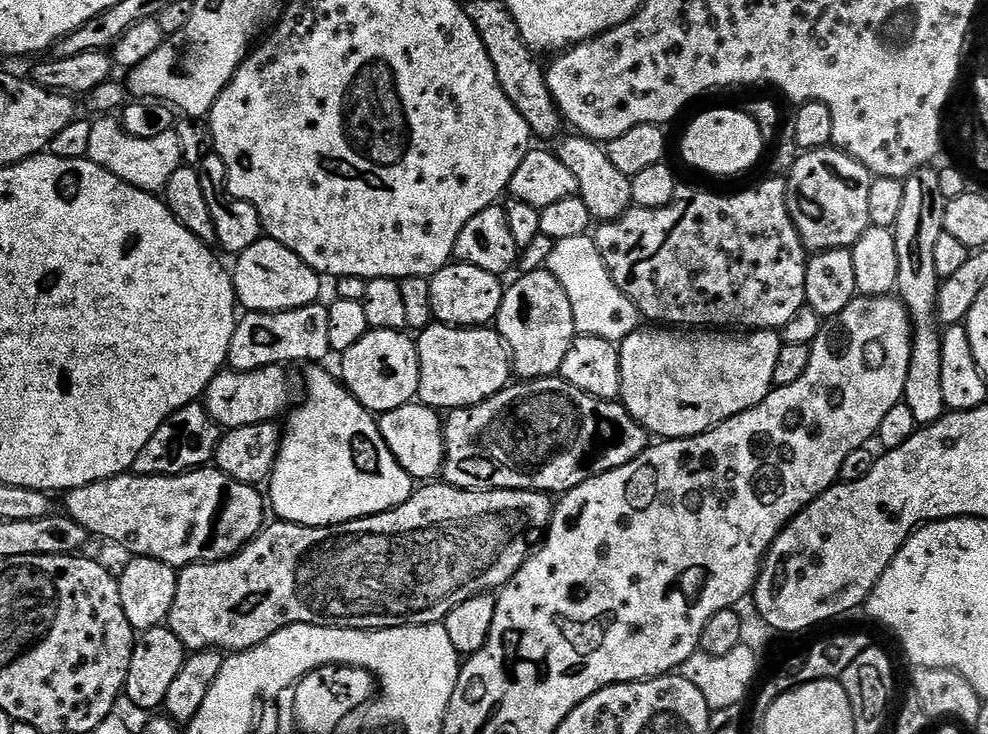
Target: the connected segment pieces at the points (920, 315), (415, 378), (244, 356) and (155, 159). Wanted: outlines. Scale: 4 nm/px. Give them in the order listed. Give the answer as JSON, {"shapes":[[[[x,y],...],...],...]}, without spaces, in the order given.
{"shapes":[[[[935,167],[920,168],[904,181],[906,199],[898,213],[895,226],[898,246],[898,299],[904,303],[910,321],[912,349],[910,370],[906,374],[906,386],[902,403],[910,406],[917,426],[933,424],[946,411],[942,398],[942,324],[938,319],[941,280],[934,271],[934,246],[938,234],[944,232],[945,198],[940,185],[940,174]]],[[[381,328],[369,330],[361,340],[354,342],[354,346],[350,346],[350,350],[343,352],[341,360],[344,360],[340,364],[341,370],[344,371],[344,376],[342,375],[344,387],[369,412],[383,414],[390,410],[398,410],[398,406],[411,404],[417,399],[420,391],[420,359],[416,349],[416,340],[407,331],[395,332]]],[[[317,302],[285,312],[249,312],[236,322],[234,338],[230,338],[227,367],[233,372],[253,372],[271,364],[293,366],[299,360],[324,362],[330,356],[330,318],[327,307]]],[[[96,118],[92,120],[90,130],[90,148],[87,159],[98,166],[110,170],[122,182],[130,182],[138,190],[146,190],[153,194],[163,193],[166,182],[170,182],[170,174],[182,166],[182,147],[179,145],[175,130],[162,134],[159,138],[134,138],[126,134],[126,130],[116,118]]]]}

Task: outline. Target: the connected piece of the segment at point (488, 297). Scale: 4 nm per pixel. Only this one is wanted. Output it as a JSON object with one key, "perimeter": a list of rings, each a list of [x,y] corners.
{"perimeter":[[[459,262],[445,264],[442,270],[430,277],[428,285],[433,317],[452,328],[483,328],[491,325],[502,306],[505,290],[501,277],[478,270],[478,266]]]}

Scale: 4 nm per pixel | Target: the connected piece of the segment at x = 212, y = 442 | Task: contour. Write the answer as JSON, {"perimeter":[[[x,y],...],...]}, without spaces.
{"perimeter":[[[203,403],[182,406],[182,410],[170,414],[170,418],[154,430],[154,438],[150,438],[150,442],[142,446],[138,458],[134,458],[132,472],[137,476],[180,476],[184,472],[211,465],[221,435],[220,425],[210,418]]]}

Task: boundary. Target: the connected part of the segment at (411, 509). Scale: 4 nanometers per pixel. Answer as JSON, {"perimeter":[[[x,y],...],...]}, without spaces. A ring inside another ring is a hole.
{"perimeter":[[[428,482],[417,487],[406,502],[390,509],[389,512],[364,516],[360,520],[351,520],[345,524],[331,524],[329,528],[307,528],[301,524],[269,523],[261,528],[260,533],[238,554],[225,560],[215,560],[209,564],[189,564],[188,567],[179,569],[178,594],[174,594],[174,606],[170,606],[166,627],[182,641],[185,649],[192,652],[203,652],[205,648],[214,648],[231,654],[245,652],[247,648],[258,646],[266,642],[266,638],[278,634],[278,630],[295,624],[369,630],[404,628],[407,624],[438,624],[444,621],[446,614],[450,614],[454,606],[475,596],[499,590],[507,584],[508,580],[532,555],[534,546],[543,541],[548,531],[548,524],[552,520],[553,507],[553,497],[547,492],[502,490],[501,488],[493,488],[491,492],[469,492],[466,488],[455,488],[443,482]]]}

